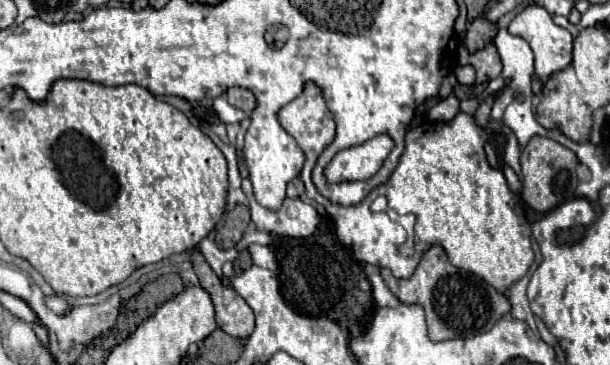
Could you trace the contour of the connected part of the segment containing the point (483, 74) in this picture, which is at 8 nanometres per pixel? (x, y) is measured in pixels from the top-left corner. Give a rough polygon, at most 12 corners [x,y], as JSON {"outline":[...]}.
{"outline":[[461,43],[459,65],[474,66],[476,84],[500,76],[494,44],[471,54]]}

